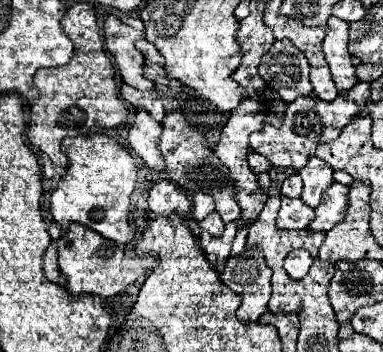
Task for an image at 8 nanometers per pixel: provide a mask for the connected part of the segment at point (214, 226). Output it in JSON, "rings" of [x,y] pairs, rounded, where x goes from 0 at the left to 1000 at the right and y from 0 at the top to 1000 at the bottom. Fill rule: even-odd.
{"rings":[[[559,599],[559,605],[543,611],[538,622],[527,622],[527,628],[522,628],[522,656],[538,656],[538,662],[548,662],[554,673],[569,673],[569,668],[585,656],[585,634],[580,634],[574,611]]]}

